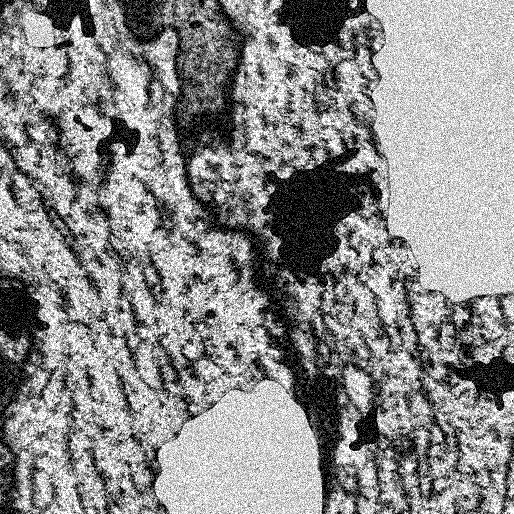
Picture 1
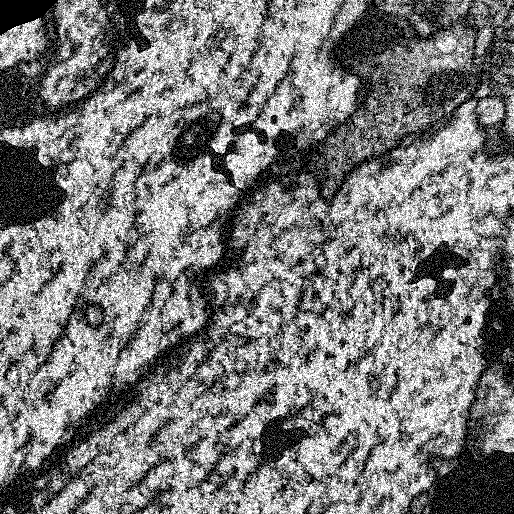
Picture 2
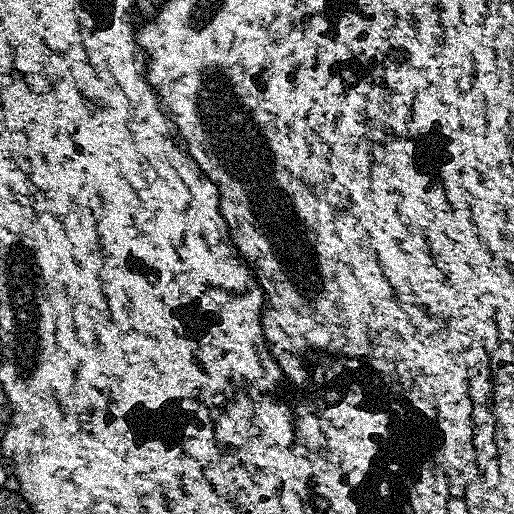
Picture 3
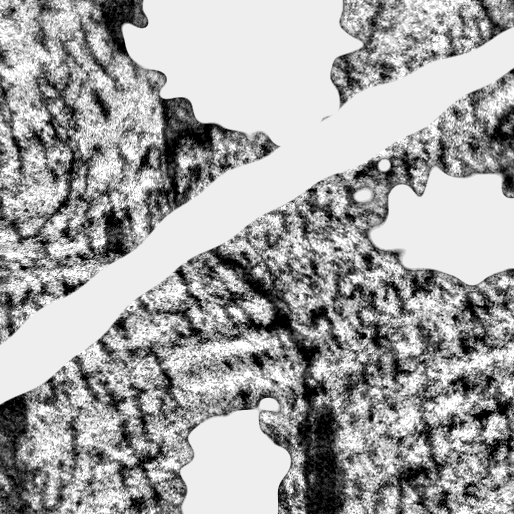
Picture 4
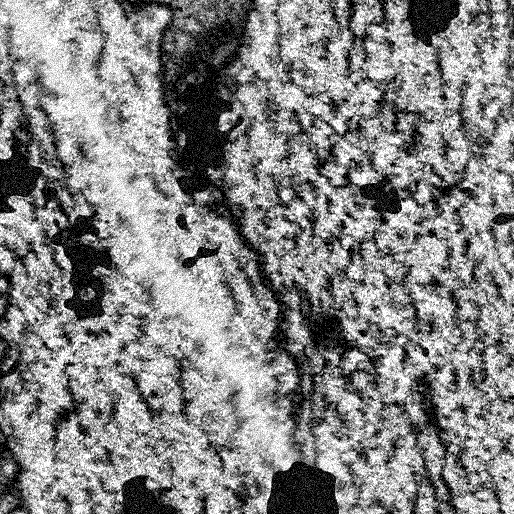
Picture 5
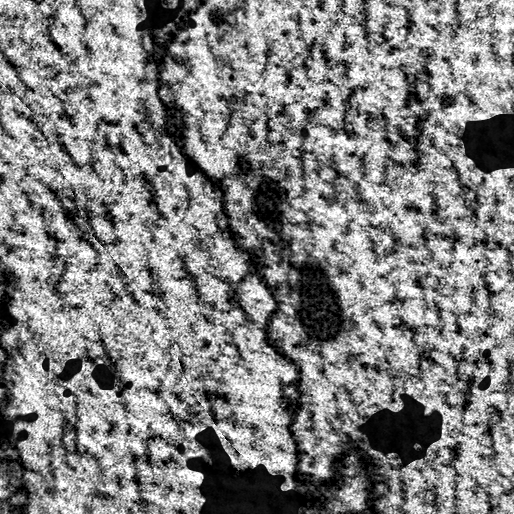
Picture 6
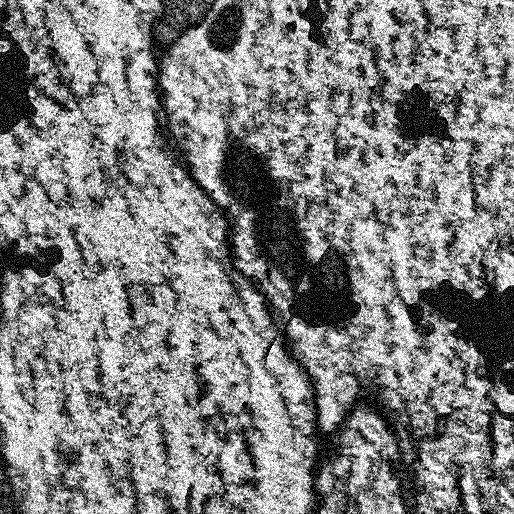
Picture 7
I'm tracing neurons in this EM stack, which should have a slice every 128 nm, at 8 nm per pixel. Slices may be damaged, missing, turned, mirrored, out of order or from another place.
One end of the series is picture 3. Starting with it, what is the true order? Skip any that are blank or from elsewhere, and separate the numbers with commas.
3, 7, 6, 5, 1, 4, 2

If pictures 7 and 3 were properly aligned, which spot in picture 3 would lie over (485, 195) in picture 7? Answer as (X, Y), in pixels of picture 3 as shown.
(458, 202)

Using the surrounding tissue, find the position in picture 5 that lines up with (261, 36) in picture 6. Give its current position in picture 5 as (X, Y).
(266, 42)

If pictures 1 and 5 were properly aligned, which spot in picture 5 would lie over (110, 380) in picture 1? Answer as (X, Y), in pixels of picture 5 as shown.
(106, 386)

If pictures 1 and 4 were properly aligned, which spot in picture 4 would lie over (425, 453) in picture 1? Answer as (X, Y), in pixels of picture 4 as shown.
(437, 481)

